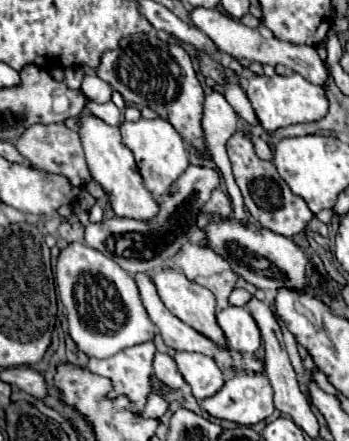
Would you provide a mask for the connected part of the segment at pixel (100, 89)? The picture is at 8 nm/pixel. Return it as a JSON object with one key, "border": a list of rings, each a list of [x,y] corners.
{"border":[[[86,73],[84,81],[82,81],[82,93],[88,99],[92,99],[94,103],[108,103],[108,101],[112,101],[114,89],[106,81],[96,77],[94,73]]]}

